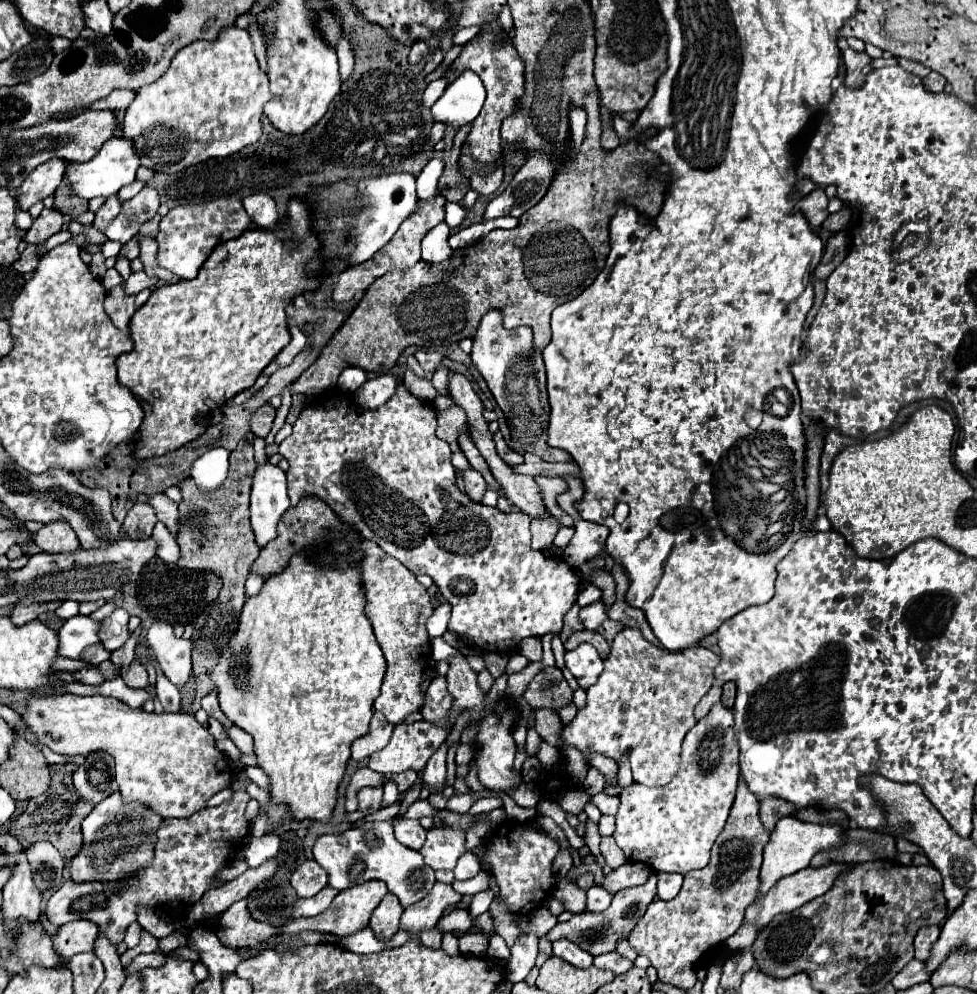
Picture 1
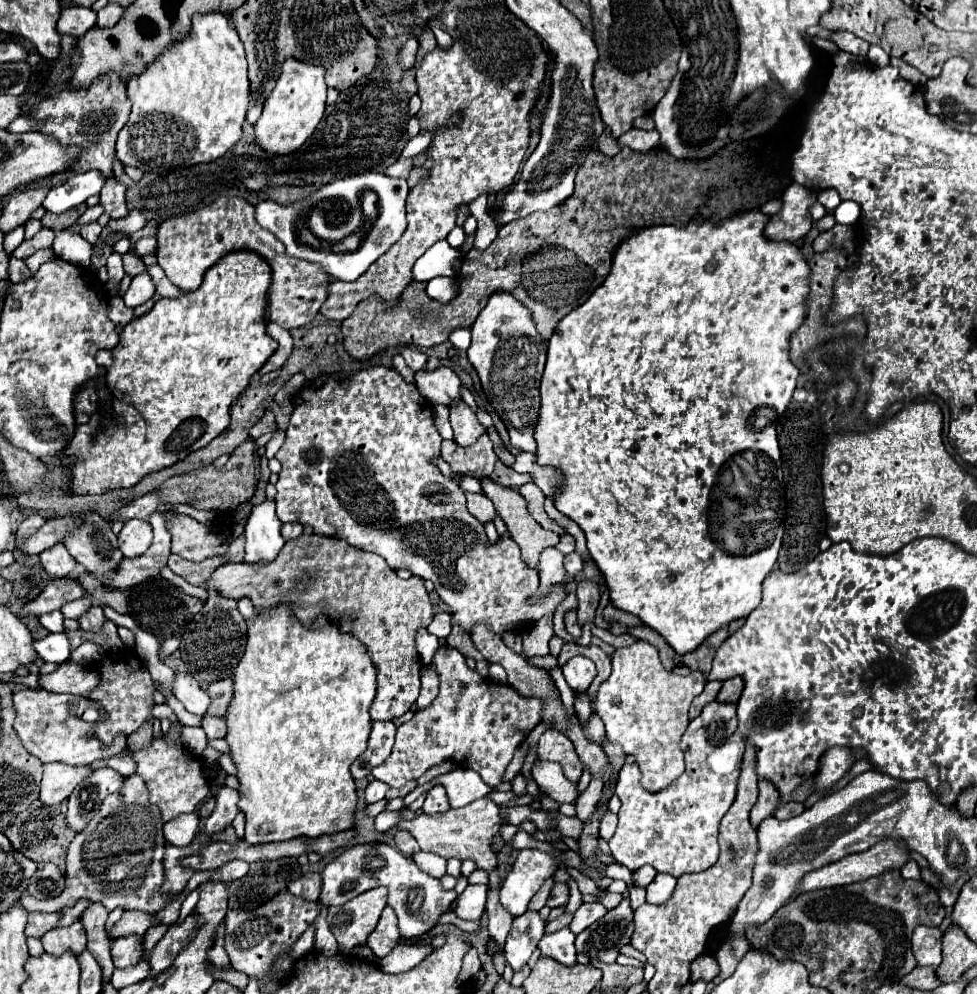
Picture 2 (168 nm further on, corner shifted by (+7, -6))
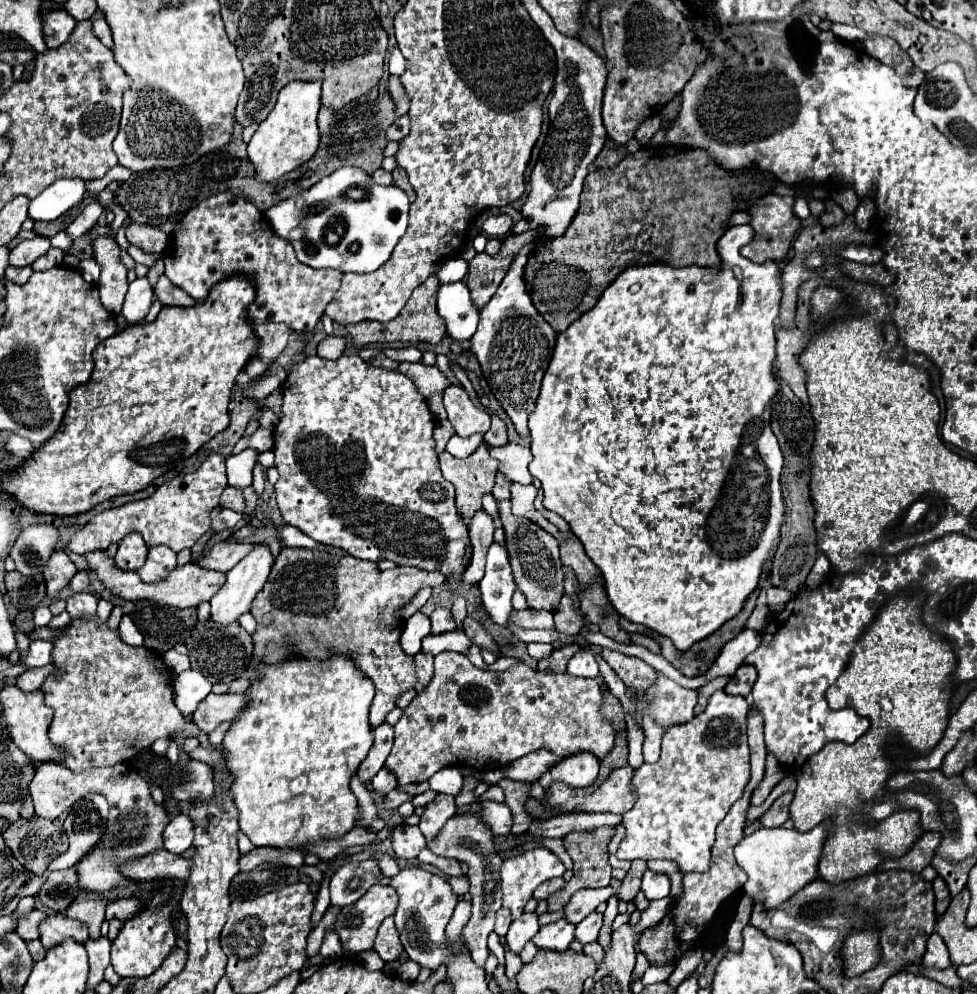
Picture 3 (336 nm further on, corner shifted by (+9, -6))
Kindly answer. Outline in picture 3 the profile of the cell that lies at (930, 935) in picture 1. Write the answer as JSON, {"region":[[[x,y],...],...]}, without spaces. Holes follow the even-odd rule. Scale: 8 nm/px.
{"region":[[[934,933],[928,939],[928,947],[926,947],[926,955],[924,955],[922,963],[928,967],[938,967],[938,969],[946,969],[952,965],[948,949],[946,949],[946,945],[938,933]]]}

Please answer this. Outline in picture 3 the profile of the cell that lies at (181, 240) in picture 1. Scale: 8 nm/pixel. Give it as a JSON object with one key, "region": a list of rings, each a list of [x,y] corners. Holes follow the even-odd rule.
{"region":[[[228,191],[204,199],[202,203],[198,203],[194,209],[190,209],[184,215],[184,219],[176,227],[174,235],[170,237],[170,245],[162,253],[162,259],[166,263],[166,277],[176,287],[184,289],[196,301],[204,301],[208,297],[210,289],[216,283],[224,281],[226,277],[248,275],[254,283],[254,289],[256,289],[256,305],[248,307],[248,311],[246,311],[248,319],[254,325],[256,323],[270,323],[270,321],[272,323],[286,323],[292,331],[300,331],[300,333],[312,331],[316,327],[326,305],[330,303],[330,299],[338,291],[340,279],[342,279],[342,273],[336,269],[310,269],[304,263],[300,263],[294,255],[292,243],[278,237],[272,231],[266,215],[262,211],[258,211],[250,201],[236,197]]]}

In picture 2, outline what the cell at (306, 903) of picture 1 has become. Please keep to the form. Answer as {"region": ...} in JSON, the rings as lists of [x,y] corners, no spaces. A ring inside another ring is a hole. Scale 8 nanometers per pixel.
{"region":[[[282,891],[280,895],[276,895],[276,899],[270,899],[254,911],[228,911],[226,953],[230,957],[232,967],[244,971],[246,975],[262,977],[270,969],[272,959],[284,953],[316,921],[320,909],[320,903],[310,903],[306,899],[290,895],[288,891]]]}

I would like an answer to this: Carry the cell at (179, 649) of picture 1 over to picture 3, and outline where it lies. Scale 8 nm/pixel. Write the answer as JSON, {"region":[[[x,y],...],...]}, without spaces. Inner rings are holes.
{"region":[[[210,693],[194,713],[194,723],[204,733],[212,733],[220,723],[232,723],[248,707],[246,695],[214,695]]]}

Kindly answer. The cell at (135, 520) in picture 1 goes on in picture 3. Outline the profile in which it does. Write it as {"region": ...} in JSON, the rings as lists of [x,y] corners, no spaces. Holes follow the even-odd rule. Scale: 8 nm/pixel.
{"region":[[[130,533],[126,535],[126,539],[122,539],[114,563],[122,571],[138,571],[144,565],[146,555],[148,555],[148,549],[144,547],[142,537]]]}

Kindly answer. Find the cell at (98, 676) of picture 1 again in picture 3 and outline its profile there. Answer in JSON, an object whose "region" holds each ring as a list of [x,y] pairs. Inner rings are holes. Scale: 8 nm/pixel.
{"region":[[[44,665],[40,669],[28,669],[24,671],[18,679],[16,679],[16,685],[22,689],[22,691],[34,691],[34,689],[40,689],[40,685],[46,681],[48,675],[54,673],[54,667],[52,665]]]}

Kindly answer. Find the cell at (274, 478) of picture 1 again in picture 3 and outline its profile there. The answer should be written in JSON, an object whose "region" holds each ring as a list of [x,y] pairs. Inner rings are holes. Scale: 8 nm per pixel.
{"region":[[[254,545],[254,551],[250,551],[250,555],[246,555],[246,559],[242,559],[230,573],[226,573],[226,583],[210,599],[210,605],[212,605],[212,615],[210,617],[214,619],[214,623],[230,625],[230,623],[238,621],[240,615],[248,613],[250,607],[252,607],[254,597],[264,587],[264,583],[270,575],[270,569],[272,569],[272,555],[270,555],[268,545]]]}

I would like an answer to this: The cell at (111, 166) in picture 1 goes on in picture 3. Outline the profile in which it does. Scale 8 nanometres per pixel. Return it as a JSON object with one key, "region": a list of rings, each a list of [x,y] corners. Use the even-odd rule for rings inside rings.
{"region":[[[58,179],[30,201],[28,217],[32,221],[54,221],[76,207],[86,195],[84,179]]]}

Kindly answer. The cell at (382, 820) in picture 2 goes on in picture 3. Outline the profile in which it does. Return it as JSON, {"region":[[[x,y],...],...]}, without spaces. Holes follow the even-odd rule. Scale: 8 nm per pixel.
{"region":[[[334,655],[326,663],[318,663],[316,659],[286,661],[280,665],[262,663],[258,671],[262,679],[254,681],[246,691],[250,707],[232,723],[222,743],[228,769],[236,777],[230,789],[240,809],[240,831],[254,847],[308,849],[322,839],[340,839],[358,819],[358,801],[350,791],[350,781],[374,743],[368,723],[374,685],[344,655]]]}

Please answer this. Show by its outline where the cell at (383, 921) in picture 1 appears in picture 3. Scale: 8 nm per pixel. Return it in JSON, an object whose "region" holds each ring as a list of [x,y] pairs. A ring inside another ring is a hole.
{"region":[[[386,917],[384,923],[380,925],[374,951],[376,951],[384,961],[396,961],[396,959],[400,957],[400,953],[404,951],[402,943],[400,943],[400,937],[398,937],[398,931],[396,931],[396,927],[394,927],[394,919],[392,919],[392,917]]]}

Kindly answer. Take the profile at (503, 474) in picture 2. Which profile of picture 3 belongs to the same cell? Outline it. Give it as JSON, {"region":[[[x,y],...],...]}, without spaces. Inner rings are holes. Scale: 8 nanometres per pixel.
{"region":[[[496,475],[496,485],[494,485],[492,495],[496,501],[510,499],[510,483],[506,483],[506,479],[502,479],[502,475]]]}

